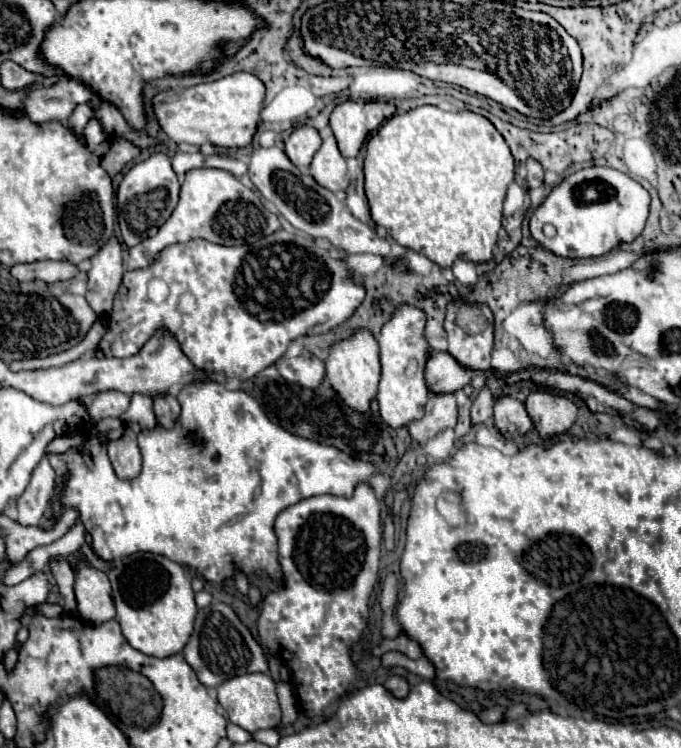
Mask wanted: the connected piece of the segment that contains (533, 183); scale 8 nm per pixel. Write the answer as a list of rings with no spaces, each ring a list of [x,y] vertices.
[[[526,159],[526,185],[532,189],[532,187],[540,187],[544,183],[544,169],[542,165],[536,161],[536,159]]]

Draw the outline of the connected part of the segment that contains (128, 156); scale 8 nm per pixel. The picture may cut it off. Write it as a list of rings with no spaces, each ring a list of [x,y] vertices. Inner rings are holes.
[[[114,137],[114,139],[112,139],[112,145],[110,145],[110,151],[108,151],[108,155],[100,161],[100,165],[102,165],[102,169],[104,169],[110,177],[114,177],[114,175],[120,173],[138,153],[140,153],[140,149],[134,147],[130,141],[126,141],[126,139],[122,139],[122,137]]]

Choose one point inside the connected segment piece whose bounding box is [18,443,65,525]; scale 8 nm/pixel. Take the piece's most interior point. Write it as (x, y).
(32, 504)

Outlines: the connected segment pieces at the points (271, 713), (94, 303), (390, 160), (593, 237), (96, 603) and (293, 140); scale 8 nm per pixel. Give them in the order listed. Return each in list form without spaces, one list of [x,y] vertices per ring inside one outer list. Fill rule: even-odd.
[[[248,673],[234,679],[228,679],[218,687],[218,703],[226,711],[226,717],[230,723],[246,729],[246,731],[258,731],[258,729],[272,729],[280,723],[280,705],[276,697],[276,683],[266,673]]]
[[[112,237],[90,261],[92,267],[88,271],[86,301],[100,317],[104,317],[112,311],[112,301],[124,275],[122,247],[118,239]]]
[[[428,104],[418,106],[402,115],[393,115],[378,129],[378,133],[374,133],[368,139],[366,157],[364,157],[364,177],[366,177],[364,187],[366,187],[366,197],[370,203],[372,219],[376,225],[384,227],[396,243],[400,243],[408,249],[414,249],[420,255],[426,255],[430,261],[434,261],[440,267],[450,267],[458,257],[482,263],[492,257],[492,249],[496,245],[496,237],[502,227],[502,203],[504,203],[508,185],[514,181],[514,157],[510,153],[510,147],[506,147],[506,141],[502,139],[502,135],[498,135],[496,127],[486,117],[468,110],[458,111],[456,109],[456,112],[448,112]]]
[[[594,165],[568,175],[548,193],[530,217],[530,233],[544,249],[558,257],[594,259],[610,253],[620,243],[632,243],[644,229],[648,205],[650,195],[638,181],[618,169]],[[546,223],[556,227],[556,237],[544,237],[542,227]]]
[[[78,561],[74,591],[78,599],[78,611],[86,621],[100,625],[116,617],[110,581],[104,571],[88,565],[86,561]]]
[[[300,125],[284,141],[284,151],[296,167],[308,167],[314,153],[320,149],[320,145],[322,145],[322,139],[318,131],[310,125]]]

